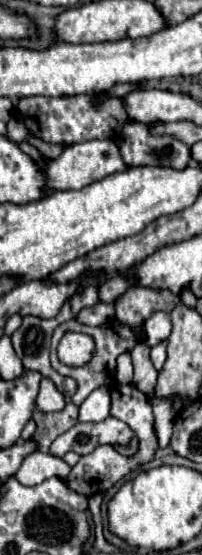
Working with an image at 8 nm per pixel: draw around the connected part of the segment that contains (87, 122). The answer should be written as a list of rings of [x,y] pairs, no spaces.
[[[74,95],[68,99],[44,99],[44,97],[28,97],[26,103],[16,103],[16,117],[38,137],[48,143],[80,143],[92,139],[114,139],[120,133],[120,127],[128,121],[128,115],[122,107],[120,99],[108,99],[100,105],[94,105],[86,95]]]

